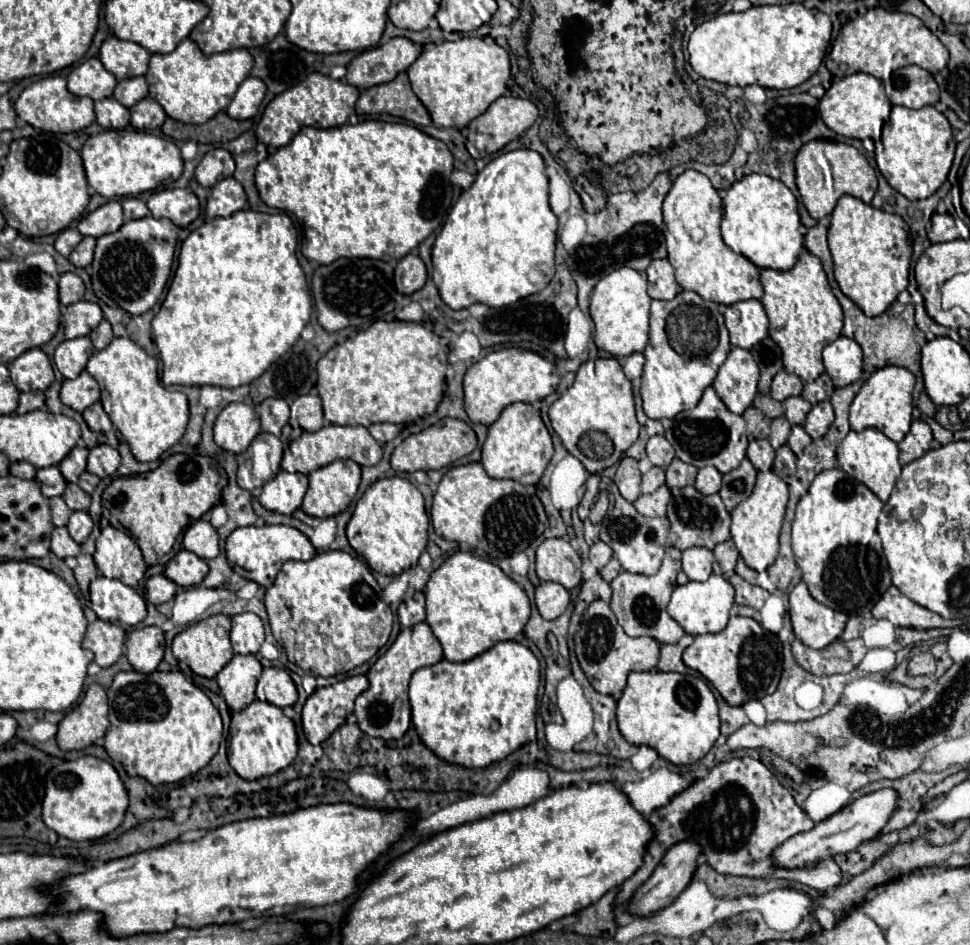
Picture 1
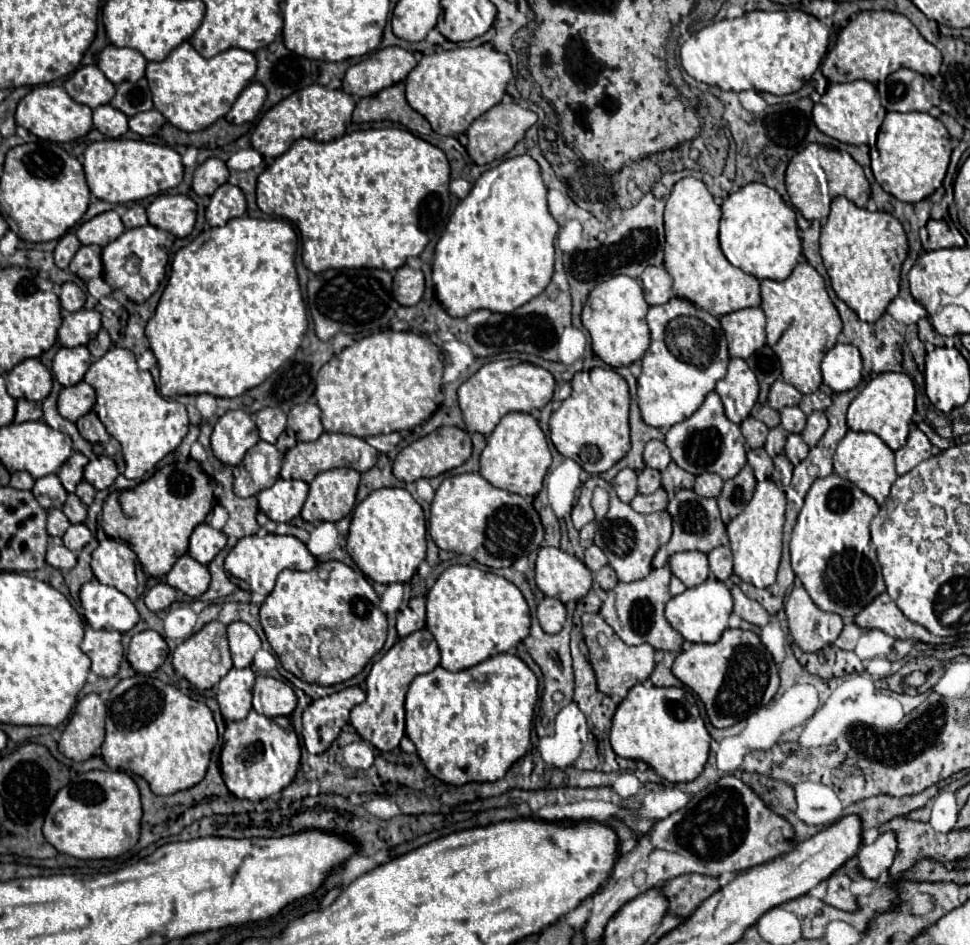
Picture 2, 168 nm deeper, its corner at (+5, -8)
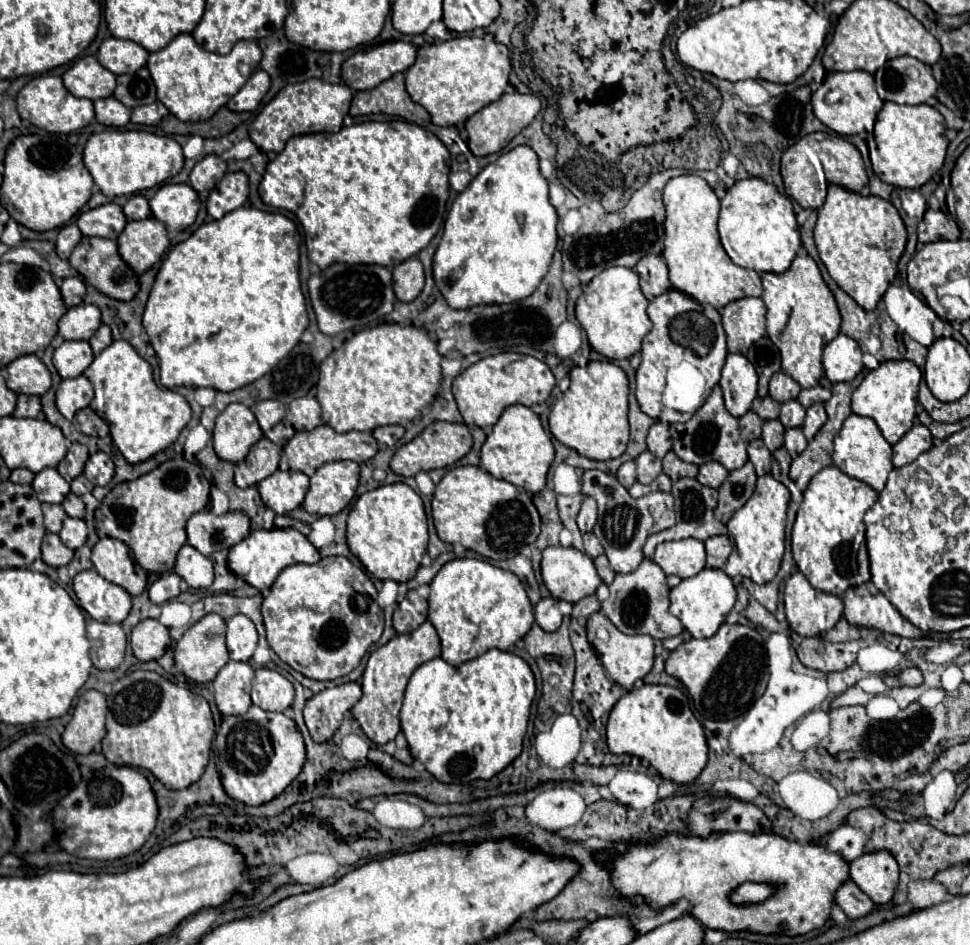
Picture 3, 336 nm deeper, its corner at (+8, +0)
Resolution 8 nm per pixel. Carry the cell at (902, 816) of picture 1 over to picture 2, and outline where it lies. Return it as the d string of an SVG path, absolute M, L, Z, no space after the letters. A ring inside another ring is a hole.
M885 831L883 835L879 835L877 841L863 845L861 851L857 853L859 871L867 879L879 879L879 875L891 867L895 853L897 853L897 835L895 831Z

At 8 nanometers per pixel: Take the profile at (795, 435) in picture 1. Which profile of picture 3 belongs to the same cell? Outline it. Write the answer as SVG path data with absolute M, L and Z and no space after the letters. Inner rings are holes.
M788 429L786 431L786 443L784 443L784 447L788 449L788 453L792 457L798 457L806 449L806 445L808 445L808 441L806 441L802 429Z

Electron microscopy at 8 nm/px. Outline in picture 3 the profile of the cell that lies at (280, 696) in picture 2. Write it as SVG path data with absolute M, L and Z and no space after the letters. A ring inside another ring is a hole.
M258 669L250 695L251 700L266 711L284 711L294 701L294 687L278 671Z

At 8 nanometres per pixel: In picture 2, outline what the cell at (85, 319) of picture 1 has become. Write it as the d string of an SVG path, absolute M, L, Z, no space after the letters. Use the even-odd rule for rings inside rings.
M95 309L65 313L63 325L59 329L59 341L63 347L87 345L91 339L97 337L99 329L101 329L101 313Z

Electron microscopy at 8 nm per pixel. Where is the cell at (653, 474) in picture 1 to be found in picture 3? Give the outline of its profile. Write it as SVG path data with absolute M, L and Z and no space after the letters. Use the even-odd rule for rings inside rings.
M642 451L636 457L636 465L638 465L638 481L644 485L650 485L662 473L662 461L650 451Z

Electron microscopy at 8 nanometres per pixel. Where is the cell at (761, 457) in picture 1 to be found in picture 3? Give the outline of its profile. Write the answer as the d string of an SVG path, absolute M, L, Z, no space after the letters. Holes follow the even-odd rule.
M754 439L754 441L748 445L748 455L750 455L750 461L754 463L754 469L756 469L758 475L770 473L772 453L768 451L768 447L764 445L762 439Z

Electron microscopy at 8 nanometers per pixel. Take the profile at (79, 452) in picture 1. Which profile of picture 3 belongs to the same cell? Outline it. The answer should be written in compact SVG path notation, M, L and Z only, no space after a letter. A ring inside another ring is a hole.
M74 443L68 449L66 457L60 461L58 473L70 483L72 479L76 479L82 473L86 461L88 461L88 447L86 445L80 445L80 443Z

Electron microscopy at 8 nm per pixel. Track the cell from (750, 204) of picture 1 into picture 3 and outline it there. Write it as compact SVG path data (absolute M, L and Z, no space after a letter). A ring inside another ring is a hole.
M758 177L736 181L726 191L718 231L728 257L736 265L758 273L784 273L792 265L796 251L802 247L792 201L780 195L772 183Z

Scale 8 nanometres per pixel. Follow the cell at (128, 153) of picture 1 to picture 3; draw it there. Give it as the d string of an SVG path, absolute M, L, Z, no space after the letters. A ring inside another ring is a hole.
M111 128L104 133L94 133L88 139L84 147L84 165L106 197L130 197L178 175L184 167L184 155L182 147L172 137L140 129Z

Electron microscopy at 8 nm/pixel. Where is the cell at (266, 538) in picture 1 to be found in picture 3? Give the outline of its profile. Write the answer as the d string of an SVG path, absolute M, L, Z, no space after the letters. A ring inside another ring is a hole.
M260 529L260 531L252 531L242 543L238 543L236 547L230 549L228 555L228 565L230 569L242 577L246 583L250 583L256 589L268 589L272 587L272 583L276 581L278 573L284 567L290 567L294 563L318 563L320 561L320 553L318 549L296 529Z

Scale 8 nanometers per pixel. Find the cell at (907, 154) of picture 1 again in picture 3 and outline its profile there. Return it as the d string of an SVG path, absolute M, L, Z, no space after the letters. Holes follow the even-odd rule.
M884 103L874 129L866 142L872 169L884 183L894 187L920 189L944 163L946 157L946 125L944 117L930 105L896 105Z

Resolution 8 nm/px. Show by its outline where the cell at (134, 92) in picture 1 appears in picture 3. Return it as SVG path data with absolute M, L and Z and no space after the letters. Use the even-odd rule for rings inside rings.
M142 67L136 73L128 73L128 75L118 75L118 87L114 91L114 97L128 105L130 109L138 107L138 105L148 105L156 101L156 87L154 81L148 73L146 67Z

